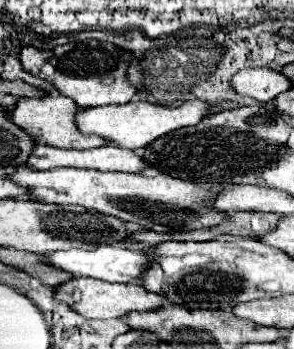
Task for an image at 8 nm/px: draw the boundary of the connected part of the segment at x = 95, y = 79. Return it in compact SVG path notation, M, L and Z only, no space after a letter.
M83 40L77 44L63 44L59 46L57 62L53 50L39 50L29 46L21 50L21 62L27 72L41 80L53 82L63 96L73 98L81 108L125 104L137 94L137 88L127 80L127 70L133 62L133 54L111 42Z

